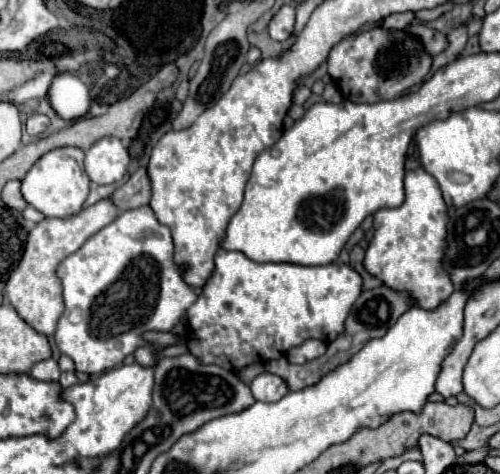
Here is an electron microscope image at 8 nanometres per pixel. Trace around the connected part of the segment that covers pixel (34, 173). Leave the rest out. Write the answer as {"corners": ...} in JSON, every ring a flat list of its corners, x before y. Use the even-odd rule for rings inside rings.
{"corners":[[58,148,44,154,24,176,22,180,22,196,28,204,40,210,44,216,72,216,78,214,88,196,90,178,84,170,84,152,80,148]]}

